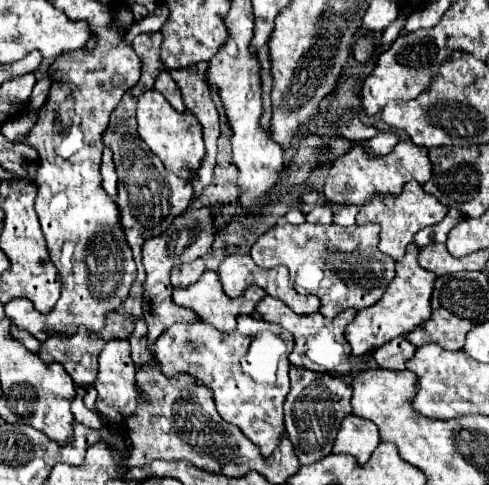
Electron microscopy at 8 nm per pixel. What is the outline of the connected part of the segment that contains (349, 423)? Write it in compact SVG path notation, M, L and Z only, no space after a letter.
M347 416L337 432L333 454L351 454L357 464L365 464L379 446L379 432L371 420Z

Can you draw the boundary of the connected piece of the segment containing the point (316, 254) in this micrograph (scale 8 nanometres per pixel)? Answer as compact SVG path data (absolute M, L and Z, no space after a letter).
M285 224L285 226L273 226L269 228L251 248L251 258L255 260L257 266L261 268L275 268L275 266L287 266L291 272L291 282L295 286L295 290L299 294L313 294L321 300L321 308L319 312L327 318L337 316L339 312L347 310L347 308L355 308L355 310L363 310L369 308L371 304L375 304L387 284L393 280L395 276L395 260L391 260L389 256L385 256L377 244L379 244L379 224L365 224L365 226L337 226L337 224L329 224L329 226L321 226L321 224Z

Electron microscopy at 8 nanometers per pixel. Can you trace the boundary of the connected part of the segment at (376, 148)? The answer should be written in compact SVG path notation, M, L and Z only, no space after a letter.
M379 132L379 136L367 140L367 148L375 154L385 154L385 152L391 152L393 146L399 142L399 138L391 132Z

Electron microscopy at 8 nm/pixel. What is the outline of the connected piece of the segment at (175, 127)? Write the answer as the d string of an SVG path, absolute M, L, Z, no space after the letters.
M155 90L145 92L139 96L137 104L137 132L141 140L153 150L155 156L165 164L165 168L177 176L193 178L201 168L201 160L205 156L205 142L203 130L199 128L199 120L191 114L181 114L167 104L167 98Z

